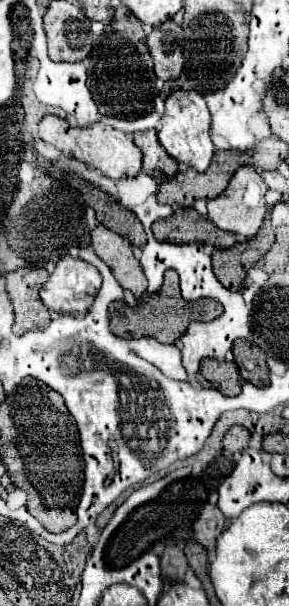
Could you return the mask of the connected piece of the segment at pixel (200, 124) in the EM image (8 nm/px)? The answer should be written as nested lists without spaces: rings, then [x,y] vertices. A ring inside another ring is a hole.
[[[178,90],[172,92],[166,100],[166,108],[162,114],[162,130],[158,132],[158,140],[162,148],[176,160],[186,166],[204,172],[210,166],[214,156],[214,144],[210,140],[210,112],[204,98],[198,92]]]

